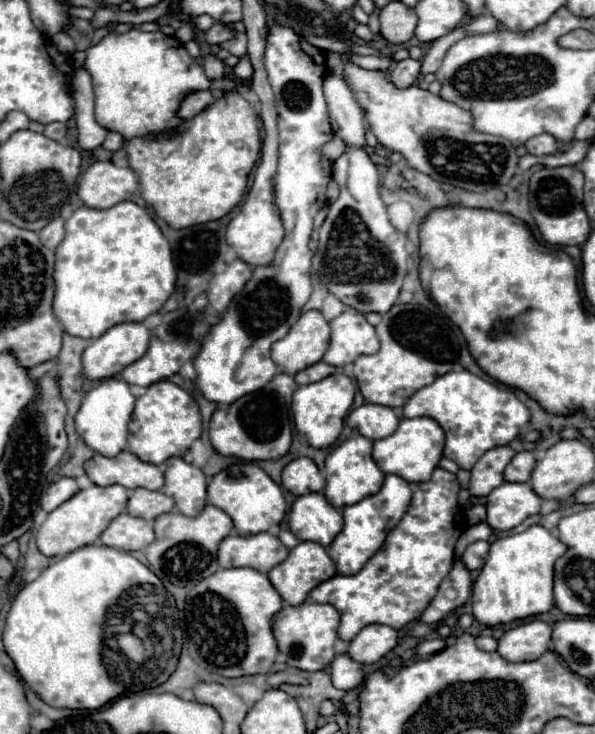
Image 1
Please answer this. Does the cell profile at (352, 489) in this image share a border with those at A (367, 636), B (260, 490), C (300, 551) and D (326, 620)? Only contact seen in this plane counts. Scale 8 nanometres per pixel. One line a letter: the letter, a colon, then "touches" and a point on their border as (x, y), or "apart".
A: apart
B: apart
C: apart
D: apart

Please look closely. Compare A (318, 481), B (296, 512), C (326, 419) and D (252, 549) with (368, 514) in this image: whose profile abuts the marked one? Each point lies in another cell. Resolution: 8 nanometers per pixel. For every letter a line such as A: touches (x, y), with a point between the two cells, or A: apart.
A: apart
B: touches (339, 529)
C: apart
D: apart

